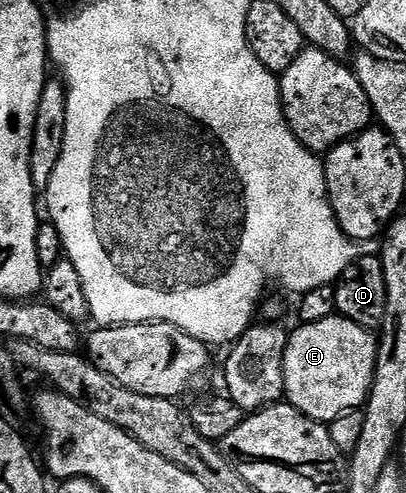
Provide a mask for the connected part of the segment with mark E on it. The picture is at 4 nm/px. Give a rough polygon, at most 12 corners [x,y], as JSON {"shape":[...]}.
{"shape":[[336,313],[301,323],[285,399],[317,423],[364,408],[378,336]]}

